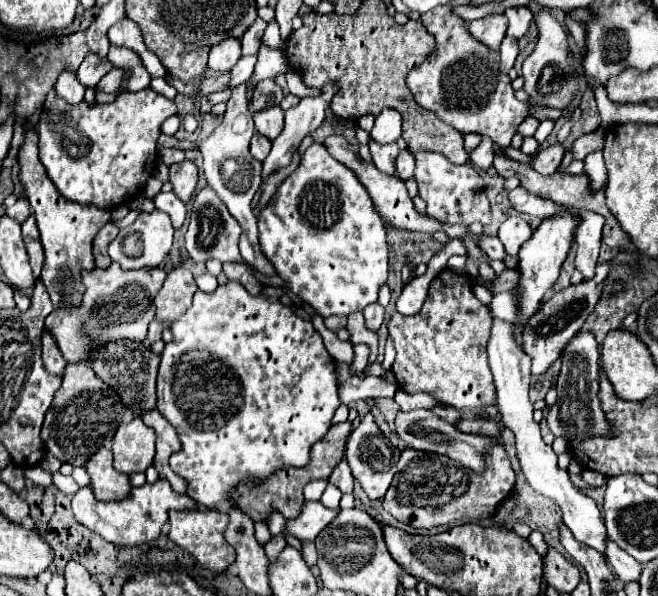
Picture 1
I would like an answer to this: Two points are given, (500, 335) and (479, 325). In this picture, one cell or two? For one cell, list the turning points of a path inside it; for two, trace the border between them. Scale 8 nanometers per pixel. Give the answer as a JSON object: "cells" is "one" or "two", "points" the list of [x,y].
{"cells":"two","points":[[493,315],[490,337],[486,344],[486,354],[496,387],[496,405]]}

